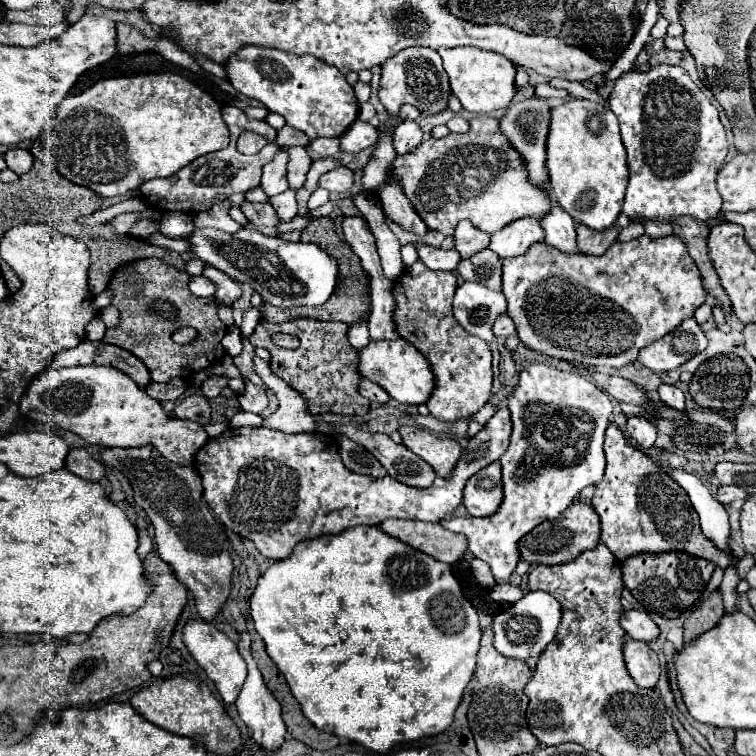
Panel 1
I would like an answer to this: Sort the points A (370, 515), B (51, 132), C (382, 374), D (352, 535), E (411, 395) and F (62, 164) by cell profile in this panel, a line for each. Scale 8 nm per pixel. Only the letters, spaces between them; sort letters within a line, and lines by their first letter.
A
B F
C E
D

